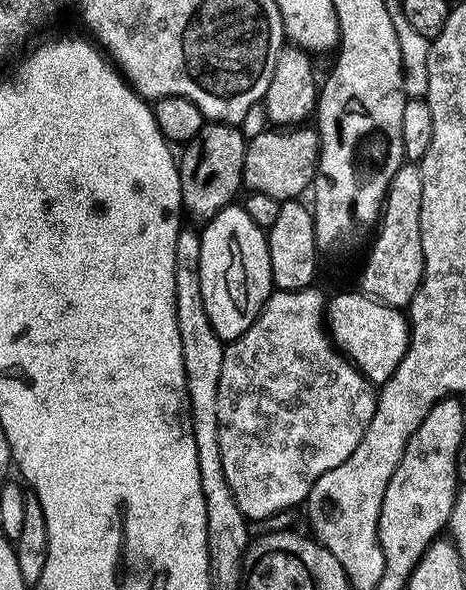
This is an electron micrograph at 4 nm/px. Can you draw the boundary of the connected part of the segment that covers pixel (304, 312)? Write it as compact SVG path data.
M317 288L287 292L277 290L269 297L265 310L257 318L257 322L239 340L228 343L223 360L223 378L219 380L219 448L223 456L223 472L227 476L227 484L250 523L265 522L284 510L293 510L296 506L304 507L309 501L309 494L315 484L327 472L339 468L339 464L347 464L351 456L355 456L355 448L363 440L367 428L377 411L379 394L372 382L367 381L361 371L337 349L327 329L327 298Z

